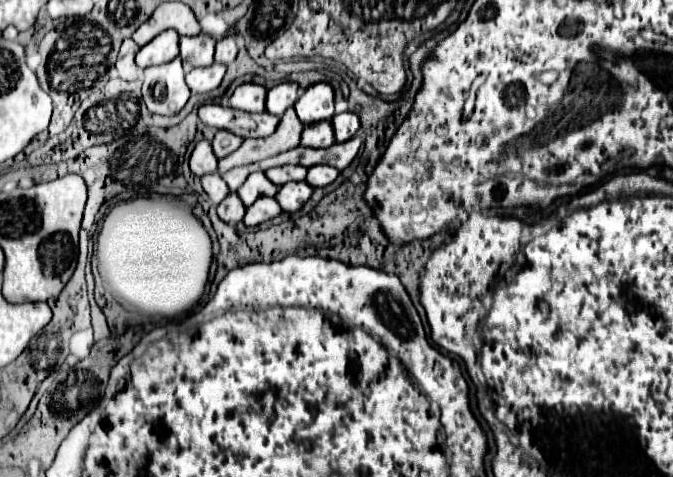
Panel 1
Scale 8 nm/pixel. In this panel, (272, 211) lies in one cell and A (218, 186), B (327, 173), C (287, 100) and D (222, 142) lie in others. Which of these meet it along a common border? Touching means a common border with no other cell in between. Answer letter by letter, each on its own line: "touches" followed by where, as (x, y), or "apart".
A: apart
B: apart
C: apart
D: apart

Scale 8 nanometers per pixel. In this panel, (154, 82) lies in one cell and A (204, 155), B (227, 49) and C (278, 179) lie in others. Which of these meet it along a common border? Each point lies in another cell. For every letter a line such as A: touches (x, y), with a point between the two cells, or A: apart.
A: apart
B: apart
C: apart

